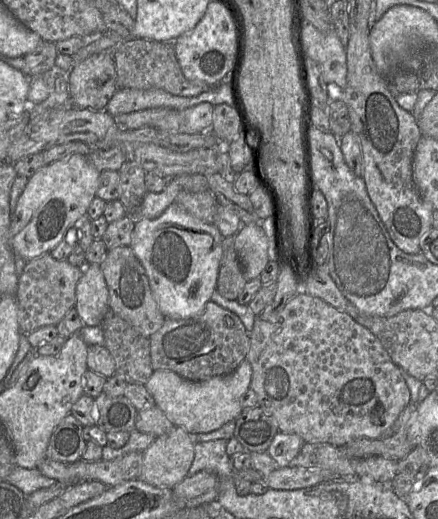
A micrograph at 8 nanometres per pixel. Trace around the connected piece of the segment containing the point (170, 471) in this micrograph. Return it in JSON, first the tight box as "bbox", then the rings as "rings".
{"bbox":[138,426,194,488],"rings":[[[174,426],[156,437],[143,452],[138,479],[153,486],[173,488],[188,476],[194,447],[194,438],[183,428]]]}

